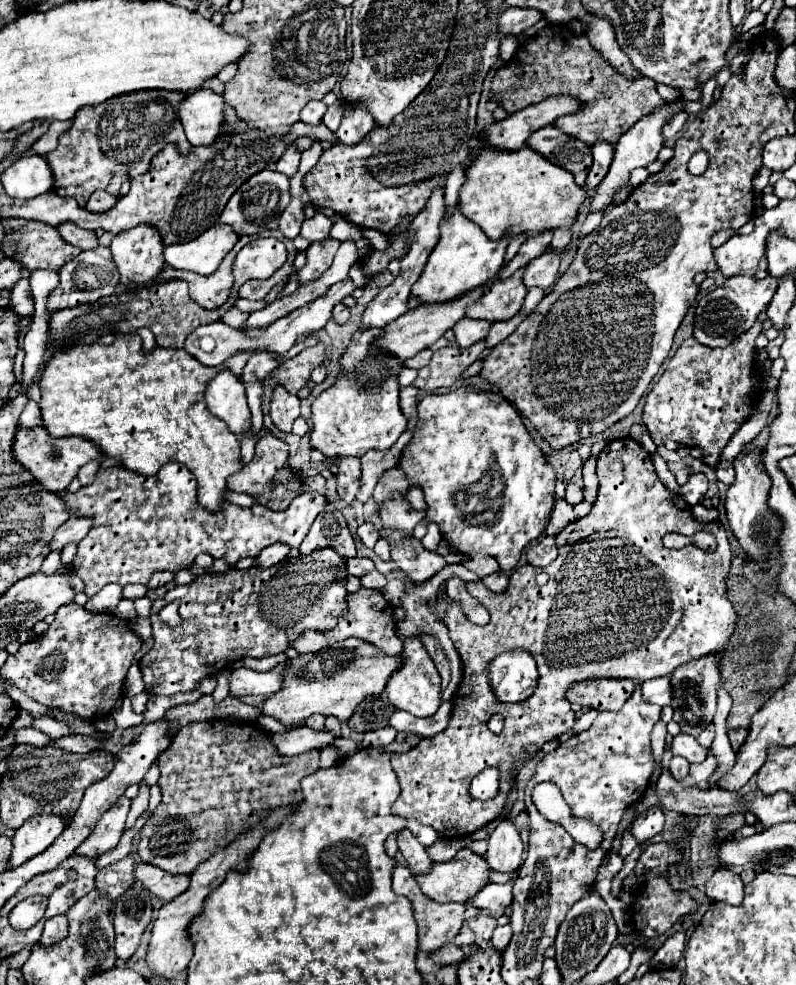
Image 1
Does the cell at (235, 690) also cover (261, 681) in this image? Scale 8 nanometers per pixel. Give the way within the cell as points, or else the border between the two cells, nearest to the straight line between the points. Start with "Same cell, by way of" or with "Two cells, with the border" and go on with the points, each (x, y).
Same cell, by way of (248, 683)

